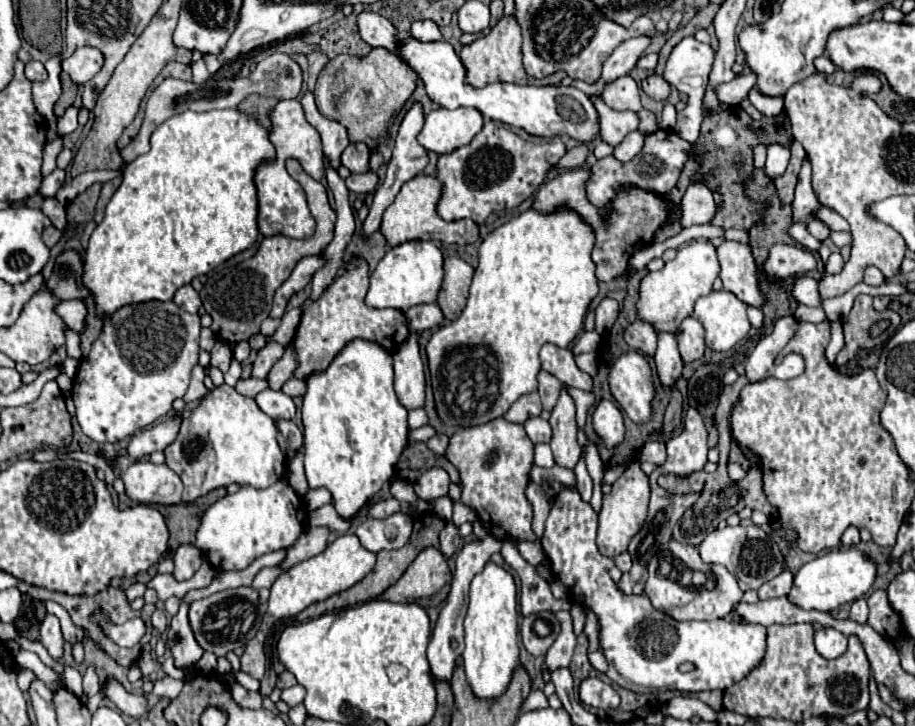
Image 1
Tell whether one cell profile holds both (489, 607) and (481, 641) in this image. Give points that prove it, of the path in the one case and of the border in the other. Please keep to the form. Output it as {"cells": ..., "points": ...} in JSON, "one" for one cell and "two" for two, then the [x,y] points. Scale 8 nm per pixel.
{"cells":"one","points":[[478,640]]}

